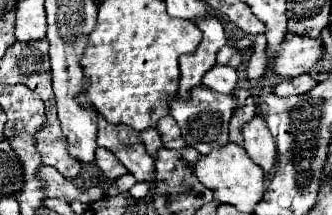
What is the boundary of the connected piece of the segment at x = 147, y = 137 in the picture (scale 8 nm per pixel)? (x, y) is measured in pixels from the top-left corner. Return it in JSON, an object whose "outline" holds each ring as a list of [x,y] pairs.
{"outline":[[[149,128],[147,132],[143,132],[143,134],[141,134],[141,140],[143,140],[147,152],[155,158],[155,156],[157,156],[157,150],[163,146],[163,140],[161,140],[157,128]]]}

